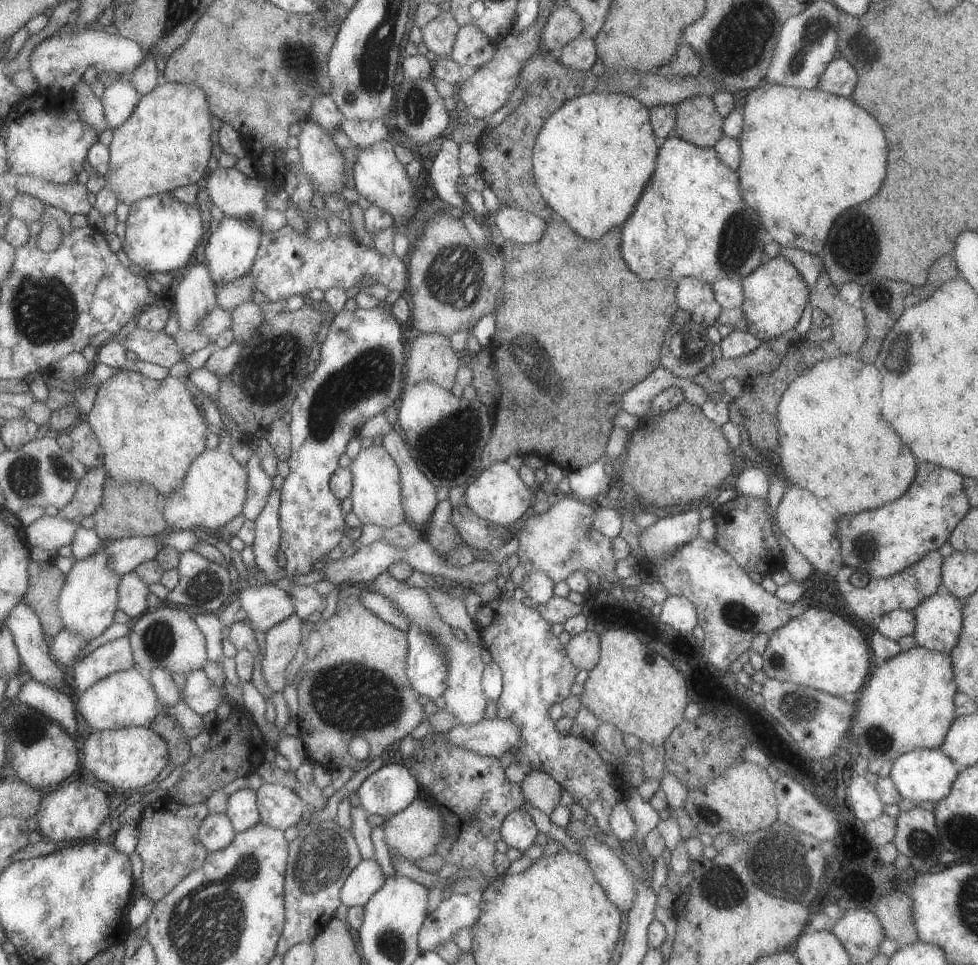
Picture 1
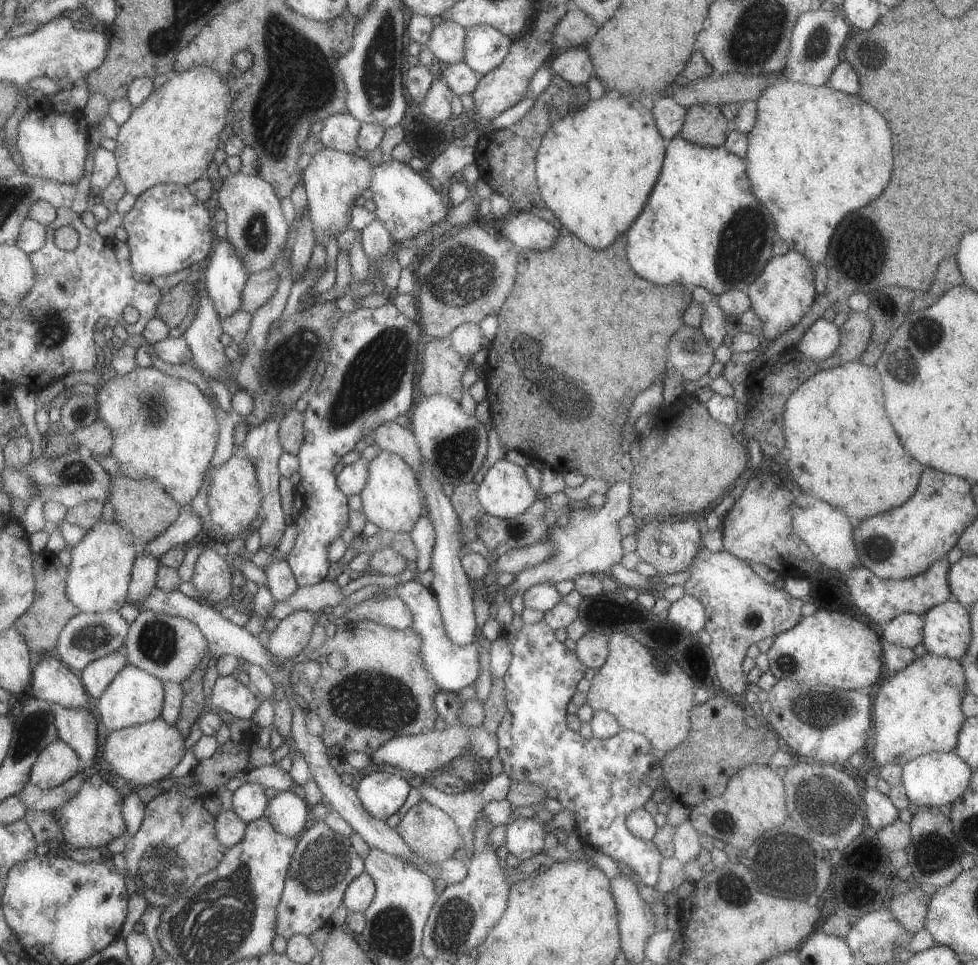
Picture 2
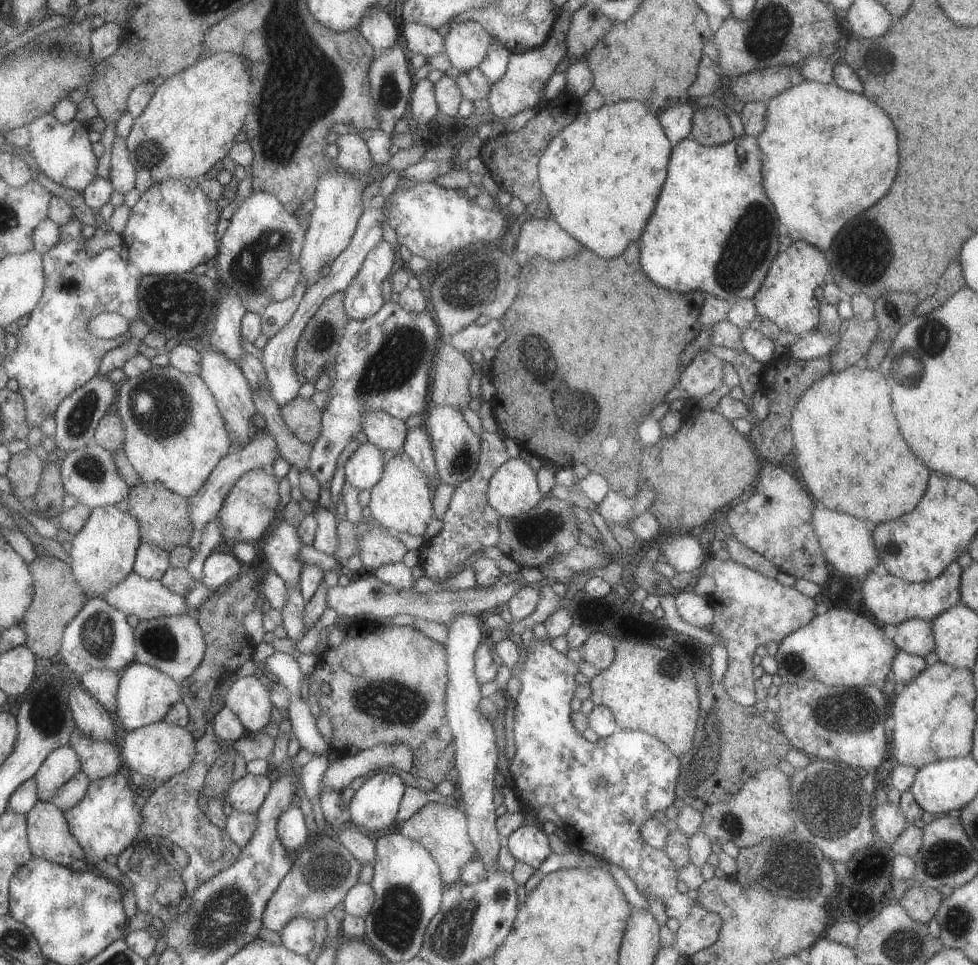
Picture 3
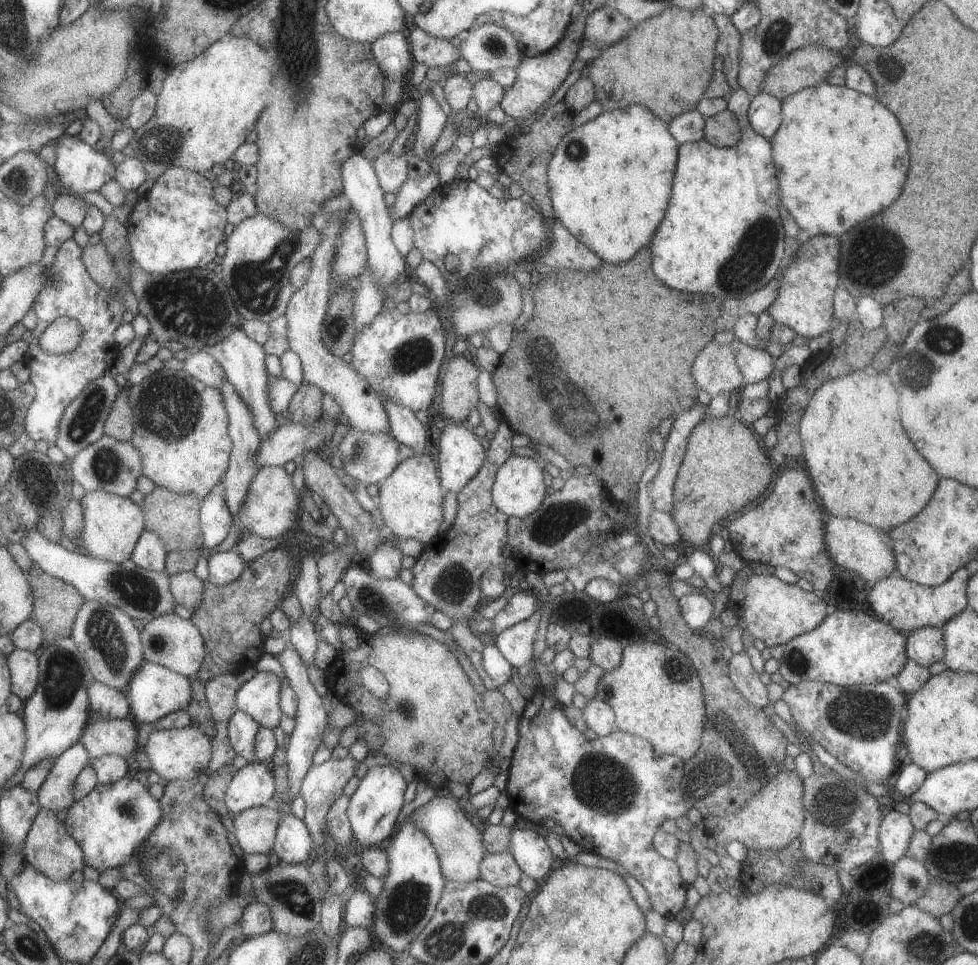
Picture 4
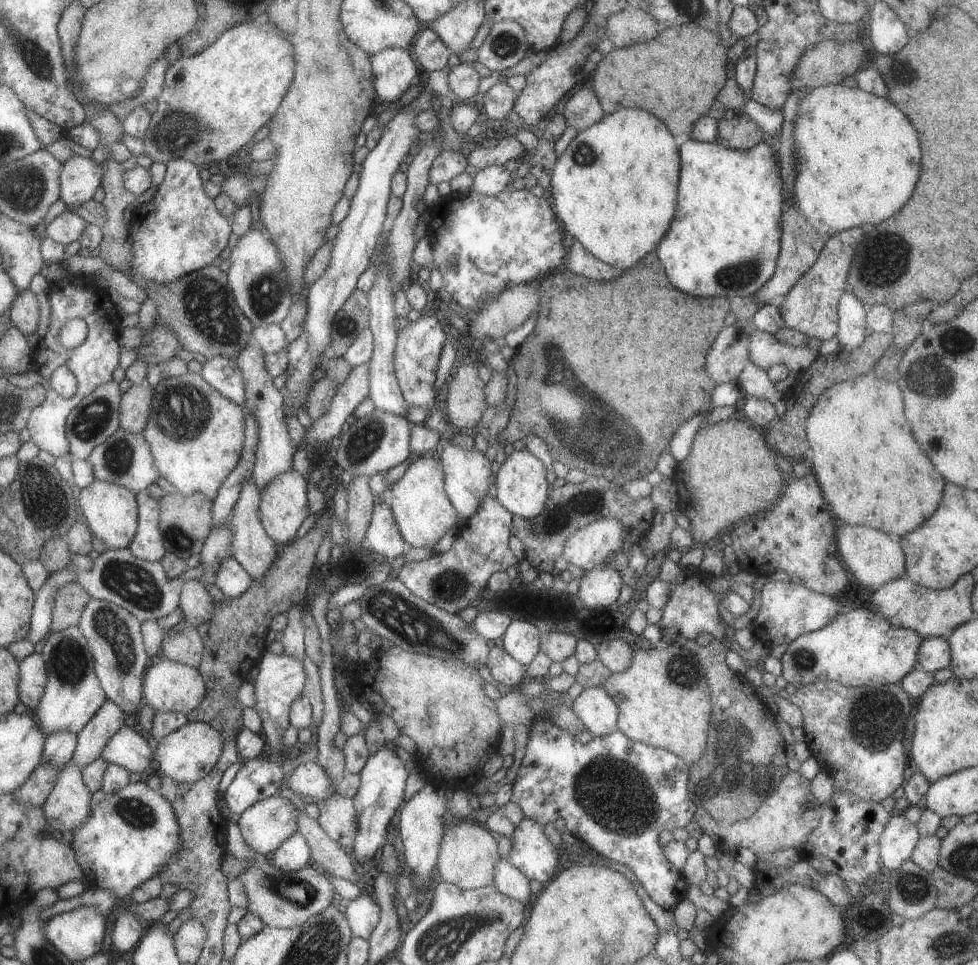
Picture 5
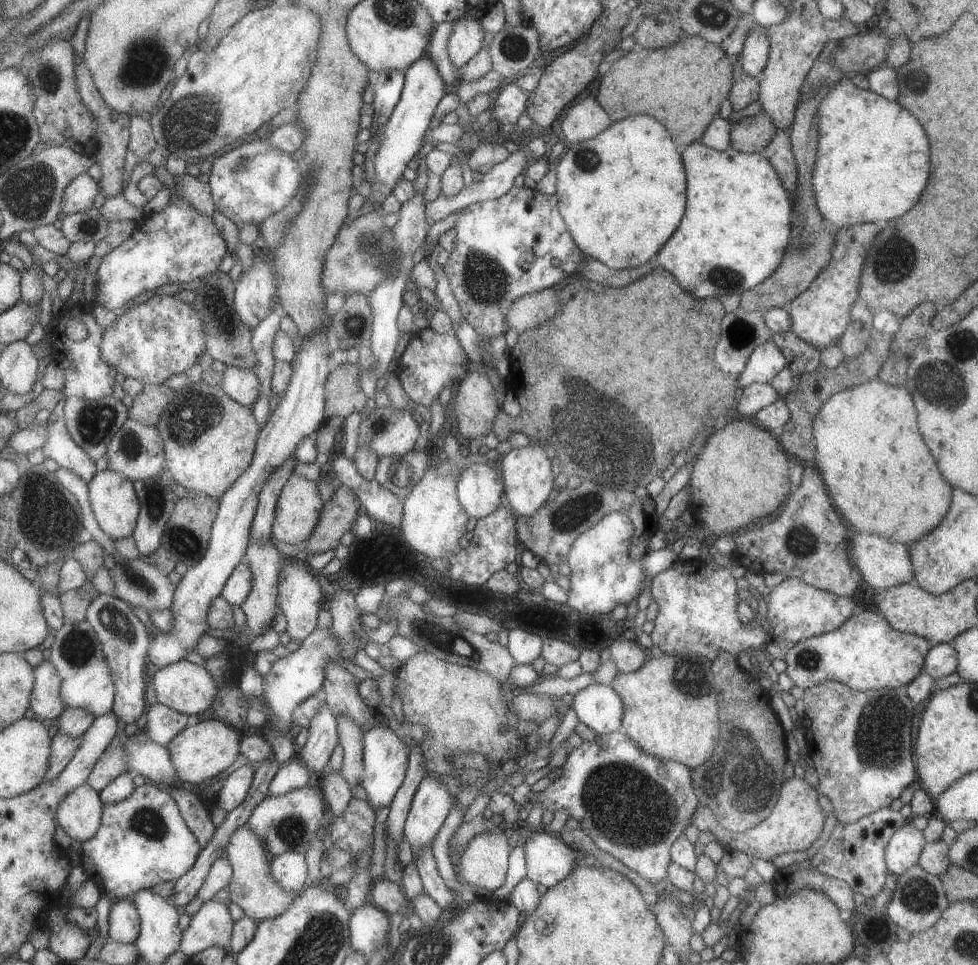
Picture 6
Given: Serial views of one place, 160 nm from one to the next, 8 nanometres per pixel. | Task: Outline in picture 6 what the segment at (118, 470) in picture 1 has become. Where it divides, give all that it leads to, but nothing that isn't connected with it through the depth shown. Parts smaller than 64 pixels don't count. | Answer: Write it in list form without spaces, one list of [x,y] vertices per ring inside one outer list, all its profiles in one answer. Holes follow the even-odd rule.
[[[204,381],[176,390],[176,395],[160,414],[156,427],[162,438],[165,468],[172,474],[176,484],[188,491],[205,493],[214,499],[227,490],[252,461],[260,426],[249,407],[240,405],[227,396],[219,384],[207,385]]]

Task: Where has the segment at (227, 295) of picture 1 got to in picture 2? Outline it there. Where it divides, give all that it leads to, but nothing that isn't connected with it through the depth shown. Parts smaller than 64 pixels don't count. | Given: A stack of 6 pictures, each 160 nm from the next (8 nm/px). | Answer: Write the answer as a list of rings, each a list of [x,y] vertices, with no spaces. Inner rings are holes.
[[[273,267],[265,269],[246,278],[241,293],[241,311],[252,313],[269,299],[273,298],[279,283],[279,273]]]

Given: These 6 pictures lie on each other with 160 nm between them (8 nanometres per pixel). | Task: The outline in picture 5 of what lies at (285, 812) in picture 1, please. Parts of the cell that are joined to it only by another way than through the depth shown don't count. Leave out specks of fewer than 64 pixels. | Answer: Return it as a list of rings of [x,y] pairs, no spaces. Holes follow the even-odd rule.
[[[298,832],[285,839],[273,851],[271,864],[284,873],[293,873],[311,863],[310,850],[306,840]]]

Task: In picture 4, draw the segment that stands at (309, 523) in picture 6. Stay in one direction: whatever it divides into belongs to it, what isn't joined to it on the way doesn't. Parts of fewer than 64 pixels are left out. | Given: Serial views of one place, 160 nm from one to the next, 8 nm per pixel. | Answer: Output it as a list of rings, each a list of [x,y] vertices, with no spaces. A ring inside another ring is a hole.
[[[282,465],[261,467],[249,483],[248,493],[236,515],[236,520],[232,522],[227,536],[206,554],[233,550],[241,529],[248,530],[252,535],[264,539],[278,540],[289,528],[295,527],[300,512],[300,494],[293,490],[291,475]]]

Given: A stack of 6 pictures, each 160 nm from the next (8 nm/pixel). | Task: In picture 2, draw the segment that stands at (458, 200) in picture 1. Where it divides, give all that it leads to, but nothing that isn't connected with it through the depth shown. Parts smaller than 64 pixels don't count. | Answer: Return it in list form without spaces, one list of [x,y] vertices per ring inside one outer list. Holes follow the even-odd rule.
[[[450,143],[447,148],[439,154],[425,171],[433,178],[438,180],[441,190],[439,193],[447,206],[451,207],[447,191],[453,182],[453,174],[457,174],[465,165],[475,162],[476,152],[474,147],[462,147]]]

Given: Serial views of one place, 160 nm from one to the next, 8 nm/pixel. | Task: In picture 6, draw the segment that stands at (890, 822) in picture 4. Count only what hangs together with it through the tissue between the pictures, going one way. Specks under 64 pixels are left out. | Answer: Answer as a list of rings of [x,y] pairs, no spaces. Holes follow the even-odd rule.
[[[907,820],[889,839],[884,850],[884,861],[888,872],[898,877],[910,866],[918,864],[918,858],[926,843],[923,833]]]

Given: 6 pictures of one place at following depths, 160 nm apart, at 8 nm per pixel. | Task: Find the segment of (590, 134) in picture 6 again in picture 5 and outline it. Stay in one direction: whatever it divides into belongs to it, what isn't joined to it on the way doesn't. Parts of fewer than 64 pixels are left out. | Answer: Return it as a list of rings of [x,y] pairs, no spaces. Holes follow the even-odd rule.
[[[577,86],[562,111],[566,126],[582,131],[599,122],[604,116],[602,106],[595,93]]]

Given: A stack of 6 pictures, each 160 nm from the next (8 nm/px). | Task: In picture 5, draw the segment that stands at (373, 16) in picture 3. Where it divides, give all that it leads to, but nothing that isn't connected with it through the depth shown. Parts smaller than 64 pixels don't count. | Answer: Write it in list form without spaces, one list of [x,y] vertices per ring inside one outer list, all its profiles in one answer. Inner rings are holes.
[[[397,47],[382,50],[370,58],[377,100],[391,102],[415,82],[420,71],[411,52]]]

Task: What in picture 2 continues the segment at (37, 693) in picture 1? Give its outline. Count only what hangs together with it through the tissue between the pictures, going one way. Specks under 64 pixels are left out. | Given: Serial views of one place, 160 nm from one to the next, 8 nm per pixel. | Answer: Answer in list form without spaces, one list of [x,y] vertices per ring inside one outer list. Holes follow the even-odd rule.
[[[52,703],[54,725],[58,738],[66,742],[76,753],[83,768],[91,768],[97,756],[97,720],[87,709],[65,708],[63,705]]]

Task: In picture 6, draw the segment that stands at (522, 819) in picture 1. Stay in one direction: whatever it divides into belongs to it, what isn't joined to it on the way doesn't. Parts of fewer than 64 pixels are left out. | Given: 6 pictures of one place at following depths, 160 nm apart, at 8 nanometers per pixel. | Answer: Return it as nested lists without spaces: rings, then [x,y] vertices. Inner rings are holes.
[[[542,827],[528,830],[524,859],[526,877],[535,884],[551,888],[581,863],[583,853],[563,843],[559,836],[547,834]]]

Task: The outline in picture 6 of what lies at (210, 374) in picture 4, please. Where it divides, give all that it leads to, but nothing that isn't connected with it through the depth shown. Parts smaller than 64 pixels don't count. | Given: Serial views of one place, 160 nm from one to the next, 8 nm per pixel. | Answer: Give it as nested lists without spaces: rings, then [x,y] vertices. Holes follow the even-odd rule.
[[[227,367],[223,370],[219,386],[240,405],[250,407],[259,396],[259,385],[251,369]]]

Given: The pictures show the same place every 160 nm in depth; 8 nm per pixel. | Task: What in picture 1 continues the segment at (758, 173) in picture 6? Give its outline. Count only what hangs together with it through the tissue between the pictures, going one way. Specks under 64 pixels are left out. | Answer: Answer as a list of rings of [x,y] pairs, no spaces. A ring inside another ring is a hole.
[[[672,134],[658,142],[658,153],[655,163],[655,170],[645,185],[639,200],[633,209],[633,212],[625,219],[620,226],[621,256],[627,262],[629,270],[635,272],[639,278],[645,280],[661,280],[669,278],[691,277],[710,285],[719,279],[729,279],[735,282],[741,282],[748,274],[751,274],[761,264],[763,256],[763,246],[768,243],[768,234],[759,218],[757,212],[745,204],[741,198],[740,186],[736,171],[723,164],[713,147],[698,147],[697,145],[686,143],[682,138]]]

